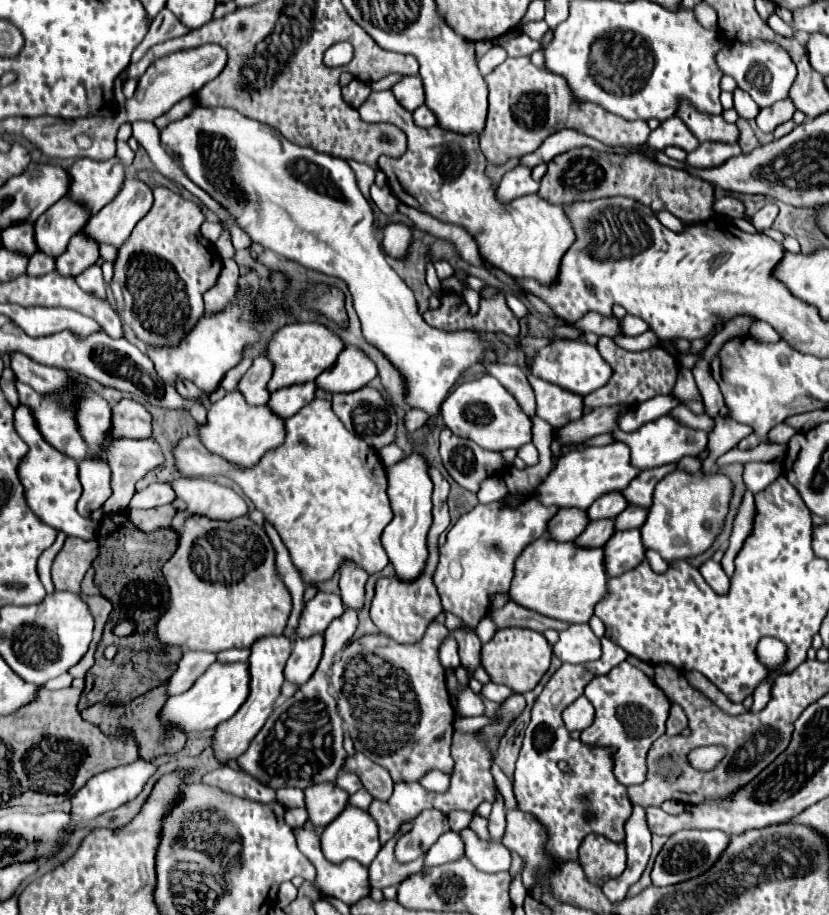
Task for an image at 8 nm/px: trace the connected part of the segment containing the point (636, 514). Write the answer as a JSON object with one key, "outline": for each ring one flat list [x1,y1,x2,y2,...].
{"outline":[[629,506,625,508,619,516,615,516,615,530,631,530,631,528,639,528,643,524,647,516,645,508,637,508,637,506]]}

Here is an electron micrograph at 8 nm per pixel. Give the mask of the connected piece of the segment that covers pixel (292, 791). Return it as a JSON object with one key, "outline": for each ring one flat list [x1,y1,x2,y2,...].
{"outline":[[281,788,277,792,277,802,281,802,283,806,287,808,297,808,297,806,303,806,303,790,299,788]]}

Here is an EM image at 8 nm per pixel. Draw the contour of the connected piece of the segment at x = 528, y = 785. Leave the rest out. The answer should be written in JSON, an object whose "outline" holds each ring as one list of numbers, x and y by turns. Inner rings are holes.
{"outline":[[605,636,601,638,601,646,603,654,599,660,587,664,563,664,549,678,541,696,535,700,531,708,531,722,525,730,521,754,515,768,513,792,517,808,523,812,531,812,539,822,547,826,549,834,547,850,551,858,555,858,557,862,565,862,569,858,577,860,577,848,581,840,591,832,603,834,615,842,623,840,625,838,623,824,627,822,627,816,631,816,633,812,625,786,621,786,611,772,613,762,609,750,593,748,583,744,581,740,573,740,561,720,563,708,583,694,583,688,593,676,607,674,611,668,615,668,627,658,627,652],[555,692,561,694,559,702,551,700],[559,760,565,760,571,770,569,772,559,770,557,766]]}

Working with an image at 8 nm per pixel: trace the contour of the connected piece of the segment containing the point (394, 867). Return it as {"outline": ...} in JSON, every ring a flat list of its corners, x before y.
{"outline":[[414,820,404,823,397,834,381,847,377,858,369,866,369,882,373,888,387,888,387,886,397,886,403,878,417,874,423,870,423,860,427,855,424,853,420,858,411,864,397,864,394,857,394,846,397,840,409,832,414,824]]}

